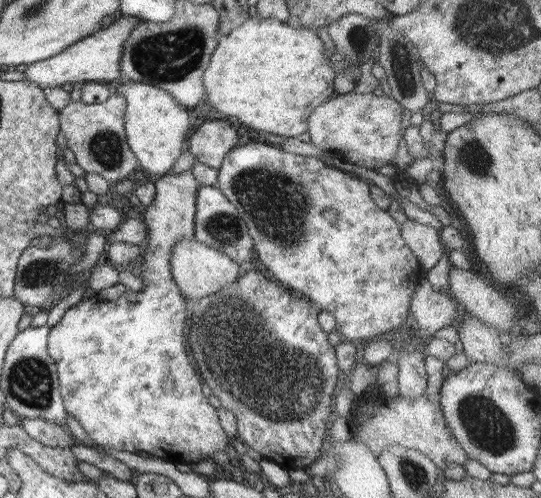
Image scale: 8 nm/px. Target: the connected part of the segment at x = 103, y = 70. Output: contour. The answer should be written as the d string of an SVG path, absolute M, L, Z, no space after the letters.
M116 16L116 20L108 27L100 29L93 36L86 36L79 42L67 46L58 52L57 55L50 56L46 60L34 62L27 65L23 71L23 80L34 82L40 89L58 88L65 82L76 83L103 83L113 85L118 80L120 57L122 56L123 43L128 39L130 32L136 24L141 22L138 16Z

